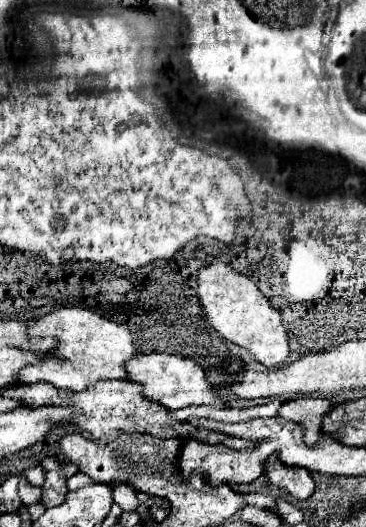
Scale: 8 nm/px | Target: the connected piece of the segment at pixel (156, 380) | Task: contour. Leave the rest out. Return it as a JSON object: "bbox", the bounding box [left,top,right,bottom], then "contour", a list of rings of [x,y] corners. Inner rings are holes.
{"bbox":[124,352,230,410],"contour":[[[150,352],[150,354],[138,354],[136,358],[130,358],[124,364],[124,368],[128,370],[128,382],[140,384],[144,398],[160,402],[164,408],[176,410],[176,408],[186,408],[192,404],[228,408],[230,400],[226,398],[224,390],[212,388],[206,380],[202,366],[198,366],[196,362],[192,362],[188,358],[180,358],[176,354],[164,354],[164,352],[162,354]]]}

